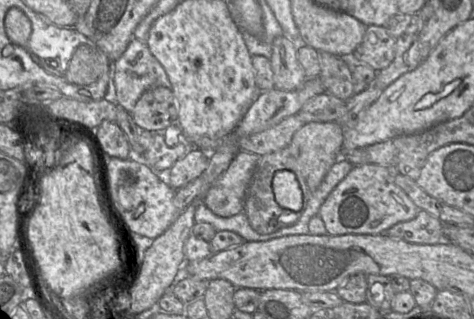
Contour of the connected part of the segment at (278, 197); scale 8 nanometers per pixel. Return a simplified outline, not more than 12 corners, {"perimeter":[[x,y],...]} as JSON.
{"perimeter":[[290,170],[275,172],[272,188],[284,209],[303,212],[303,194]]}

